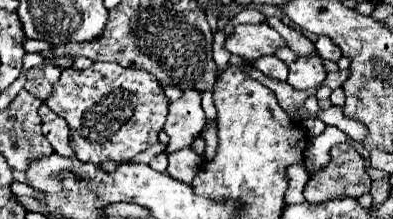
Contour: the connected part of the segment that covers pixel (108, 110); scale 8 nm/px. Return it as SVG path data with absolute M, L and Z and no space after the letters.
M92 63L88 69L66 69L54 85L52 97L46 105L64 117L70 125L70 147L76 157L84 163L104 163L104 161L130 161L140 151L146 151L150 145L158 143L158 133L168 115L170 101L164 95L164 89L148 71L124 69L118 63Z

